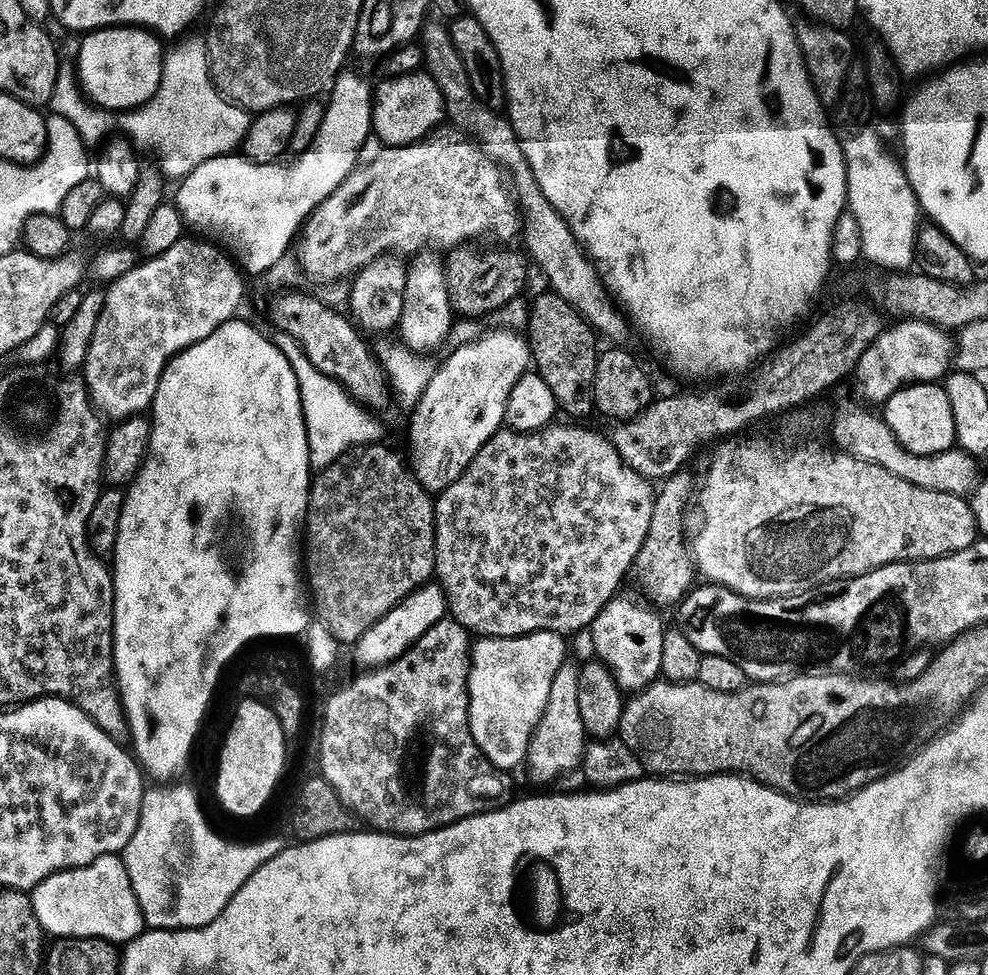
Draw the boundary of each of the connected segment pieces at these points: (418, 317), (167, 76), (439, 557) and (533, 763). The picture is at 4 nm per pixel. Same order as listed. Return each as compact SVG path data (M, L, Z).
M426 250L413 257L409 263L407 282L403 294L403 312L398 334L401 343L419 356L428 356L436 351L451 337L456 324L456 315L452 310L449 290L446 286L446 266L437 253Z
M189 38L165 55L161 84L151 101L117 117L132 146L140 152L152 152L160 164L159 171L170 180L184 179L198 166L235 153L253 121L251 113L230 103L216 88L207 39Z
M549 426L538 432L520 433L511 430L501 430L497 432L494 438L490 438L490 442L486 442L486 446L482 446L482 450L474 458L474 462L470 462L470 466L462 474L462 478L458 478L458 482L454 482L445 492L439 493L438 499L435 501L436 506L436 575L441 588L448 595L448 611L451 619L457 620L470 634L475 634L480 638L495 638L497 640L505 640L506 638L514 638L515 636L529 636L535 632L558 632L561 636L571 637L571 632L580 632L591 629L592 623L598 614L608 603L610 603L621 590L620 583L624 580L624 575L633 571L633 565L639 556L639 552L643 548L643 544L647 540L647 534L650 532L650 522L654 515L654 508L657 493L654 491L653 481L647 480L642 474L636 473L620 458L616 452L614 445L606 437L599 436L596 432L590 432L586 428L556 428L557 426Z
M566 662L560 668L550 690L550 699L543 718L540 719L532 742L528 747L524 770L532 783L544 786L558 779L562 774L581 767L584 751L588 745L588 735L582 724L578 701L579 665Z

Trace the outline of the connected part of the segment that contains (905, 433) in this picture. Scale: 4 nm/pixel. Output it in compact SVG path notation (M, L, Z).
M939 383L913 384L911 387L905 387L900 392L894 393L888 402L883 405L882 417L902 447L914 455L941 455L957 447L954 410L950 406L947 387L941 386Z

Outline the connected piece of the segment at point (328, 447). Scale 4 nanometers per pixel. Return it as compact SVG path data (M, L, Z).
M313 375L313 380L303 385L304 425L308 428L308 455L313 469L330 467L353 448L365 448L368 444L378 444L385 439L384 428L377 417L356 403L341 384L328 376Z

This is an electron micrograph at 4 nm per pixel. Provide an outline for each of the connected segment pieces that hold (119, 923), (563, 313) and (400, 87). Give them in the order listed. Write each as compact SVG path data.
M104 855L96 859L90 867L75 868L52 875L31 893L40 927L55 939L104 940L117 946L130 944L137 939L134 932L139 936L143 935L136 928L138 924L145 923L144 918L136 918L136 914L120 914L122 884L125 880L127 872L119 855Z
M544 290L544 293L530 304L527 335L533 341L548 336L540 344L540 352L535 353L534 364L538 373L550 386L554 398L559 404L559 411L568 416L593 415L593 392L595 390L595 372L597 353L592 353L588 344L580 341L580 336L589 335L590 329L584 319L557 292Z
M427 72L383 79L381 83L373 95L372 125L375 137L379 137L385 147L415 144L431 135L445 119L441 88Z

